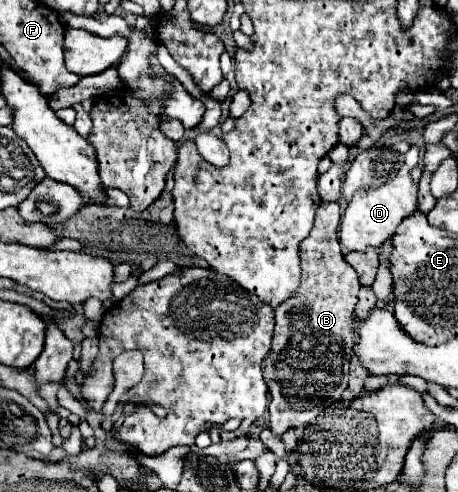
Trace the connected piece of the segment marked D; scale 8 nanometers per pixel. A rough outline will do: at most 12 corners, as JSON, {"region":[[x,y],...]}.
{"region":[[411,146],[399,174],[359,190],[341,218],[347,250],[367,250],[391,238],[415,212],[419,162]]}

